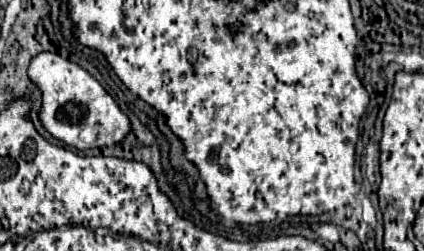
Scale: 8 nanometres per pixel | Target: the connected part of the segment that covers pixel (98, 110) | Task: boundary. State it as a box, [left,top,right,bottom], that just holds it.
[28,53,130,149]

